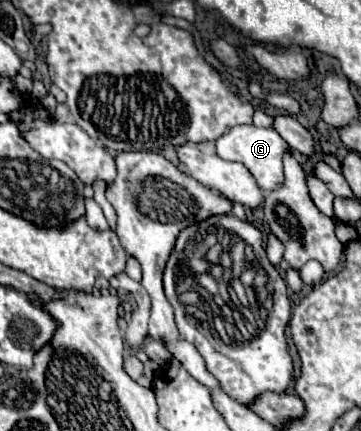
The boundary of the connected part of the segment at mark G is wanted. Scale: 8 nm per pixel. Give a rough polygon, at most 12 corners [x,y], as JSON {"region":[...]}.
{"region":[[236,125],[218,155],[248,167],[264,191],[284,183],[282,157],[294,153],[274,131]]}

